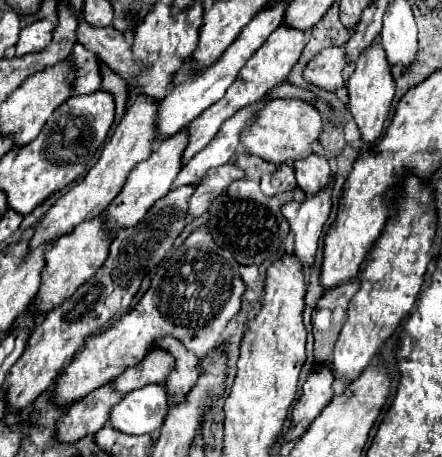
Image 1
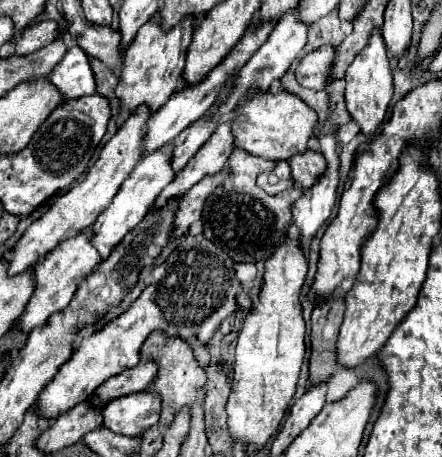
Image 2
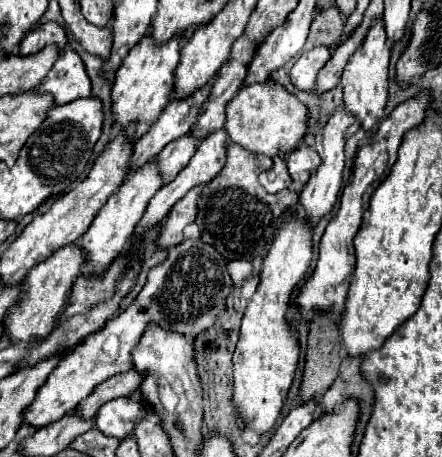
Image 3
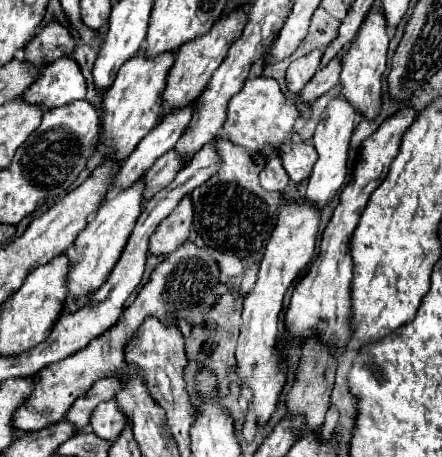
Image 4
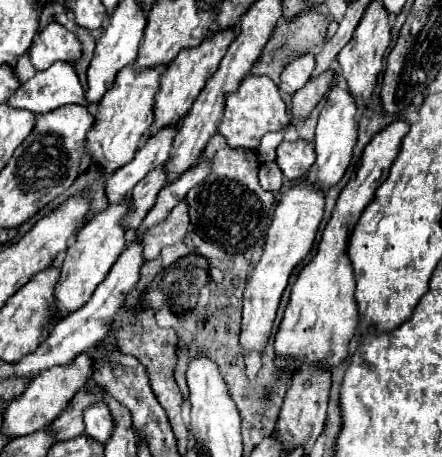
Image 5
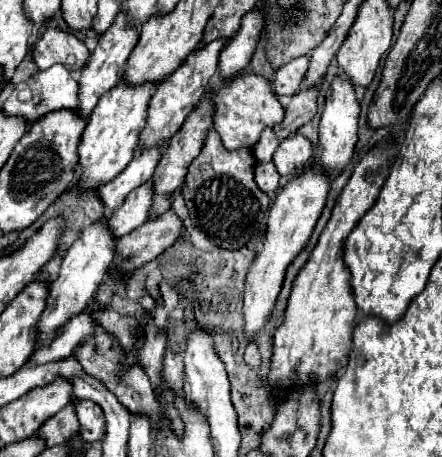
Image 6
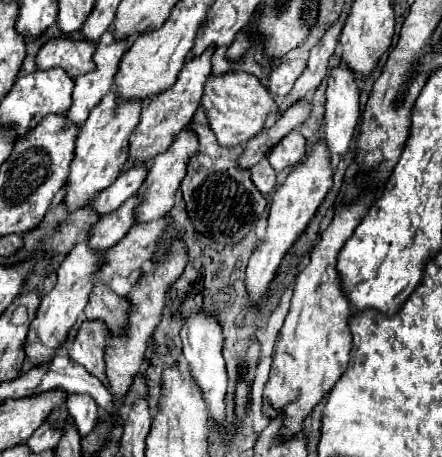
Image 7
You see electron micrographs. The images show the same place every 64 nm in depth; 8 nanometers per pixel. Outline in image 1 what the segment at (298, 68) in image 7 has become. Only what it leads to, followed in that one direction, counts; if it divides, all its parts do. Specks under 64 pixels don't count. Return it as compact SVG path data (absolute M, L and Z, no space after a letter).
M326 48L316 54L304 70L304 78L324 90L336 92L346 86L344 68L348 66L344 48Z

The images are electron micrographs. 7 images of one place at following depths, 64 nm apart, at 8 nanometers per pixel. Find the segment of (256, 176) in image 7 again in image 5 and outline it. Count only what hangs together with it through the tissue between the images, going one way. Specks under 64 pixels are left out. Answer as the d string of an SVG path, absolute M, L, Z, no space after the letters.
M268 162L260 168L260 186L264 190L270 190L270 192L280 192L282 188L282 182L284 182L284 174L280 172L278 164L276 162Z

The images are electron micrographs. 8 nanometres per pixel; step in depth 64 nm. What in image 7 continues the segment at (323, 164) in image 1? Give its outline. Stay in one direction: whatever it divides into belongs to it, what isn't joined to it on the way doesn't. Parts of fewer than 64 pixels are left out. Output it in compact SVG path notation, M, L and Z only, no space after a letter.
M294 130L272 148L268 160L276 172L282 172L296 168L296 164L300 164L304 156L306 156L306 138Z

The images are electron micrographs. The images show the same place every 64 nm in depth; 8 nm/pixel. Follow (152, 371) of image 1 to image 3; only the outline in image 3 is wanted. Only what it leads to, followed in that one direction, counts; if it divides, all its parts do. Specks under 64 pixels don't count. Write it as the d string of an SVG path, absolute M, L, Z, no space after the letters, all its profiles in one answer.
M136 368L124 372L124 374L116 374L108 380L104 380L102 384L96 386L96 390L78 404L76 410L80 410L78 414L82 418L94 418L98 408L114 398L120 398L120 396L132 396L134 392L138 392L138 386L140 386L140 380L144 376L140 376L140 372L136 372Z

